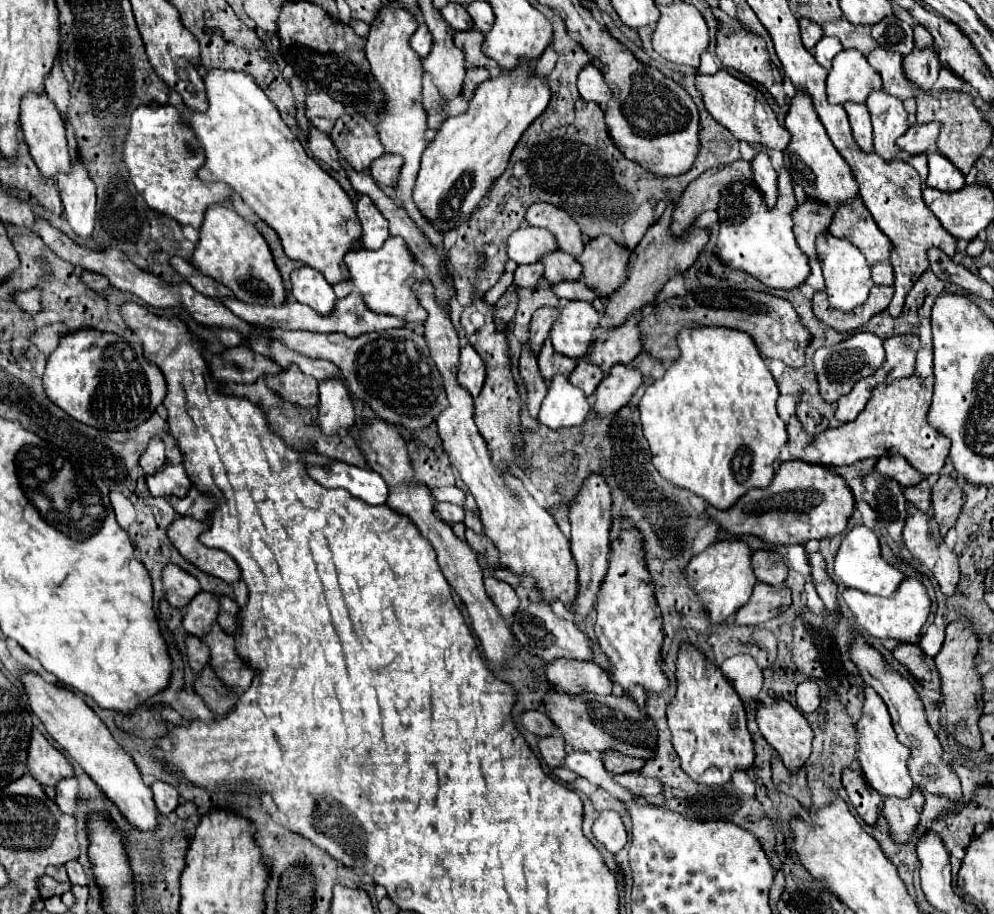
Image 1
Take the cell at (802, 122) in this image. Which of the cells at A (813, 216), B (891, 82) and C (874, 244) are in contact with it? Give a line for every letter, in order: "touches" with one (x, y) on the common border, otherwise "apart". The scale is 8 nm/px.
A: touches (821, 202)
B: apart
C: touches (846, 201)

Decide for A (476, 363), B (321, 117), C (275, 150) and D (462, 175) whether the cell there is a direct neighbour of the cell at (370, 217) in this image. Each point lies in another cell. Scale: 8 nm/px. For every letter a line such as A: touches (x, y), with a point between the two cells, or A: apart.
A: apart
B: apart
C: touches (359, 221)
D: apart

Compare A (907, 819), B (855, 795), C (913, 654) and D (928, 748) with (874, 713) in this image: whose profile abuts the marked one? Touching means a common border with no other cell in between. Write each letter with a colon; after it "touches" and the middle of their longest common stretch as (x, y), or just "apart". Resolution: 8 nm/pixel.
A: touches (900, 797)
B: touches (869, 784)
C: apart
D: touches (894, 731)

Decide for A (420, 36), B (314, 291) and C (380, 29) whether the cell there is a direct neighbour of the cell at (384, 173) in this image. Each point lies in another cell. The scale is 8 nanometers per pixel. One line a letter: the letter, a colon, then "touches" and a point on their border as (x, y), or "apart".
A: apart
B: apart
C: touches (402, 165)

